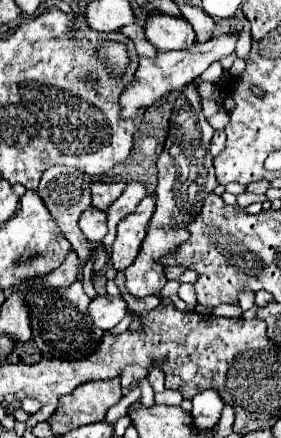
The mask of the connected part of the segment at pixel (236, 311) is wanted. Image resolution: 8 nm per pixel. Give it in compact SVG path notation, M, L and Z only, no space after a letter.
M233 303L233 305L219 305L219 307L215 307L213 309L213 315L217 315L217 317L241 317L241 307L237 305L237 303Z

